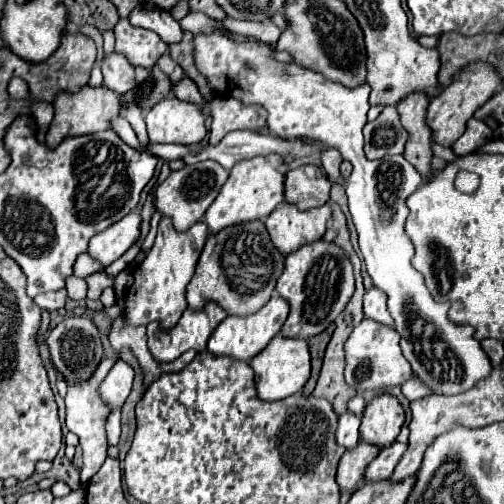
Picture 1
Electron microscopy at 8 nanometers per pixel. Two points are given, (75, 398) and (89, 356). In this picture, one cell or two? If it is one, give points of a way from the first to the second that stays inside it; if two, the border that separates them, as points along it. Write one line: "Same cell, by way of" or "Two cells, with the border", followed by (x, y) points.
Two cells, with the border (68, 385), (76, 383), (79, 384), (79, 382), (87, 383), (93, 377), (95, 370), (99, 367), (100, 361), (105, 356)

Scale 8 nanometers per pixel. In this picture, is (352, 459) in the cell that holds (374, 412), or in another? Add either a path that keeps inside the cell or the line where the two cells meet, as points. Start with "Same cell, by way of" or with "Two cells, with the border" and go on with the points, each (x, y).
Two cells, with the border (360, 440), (364, 440), (369, 444), (380, 446), (382, 449)

